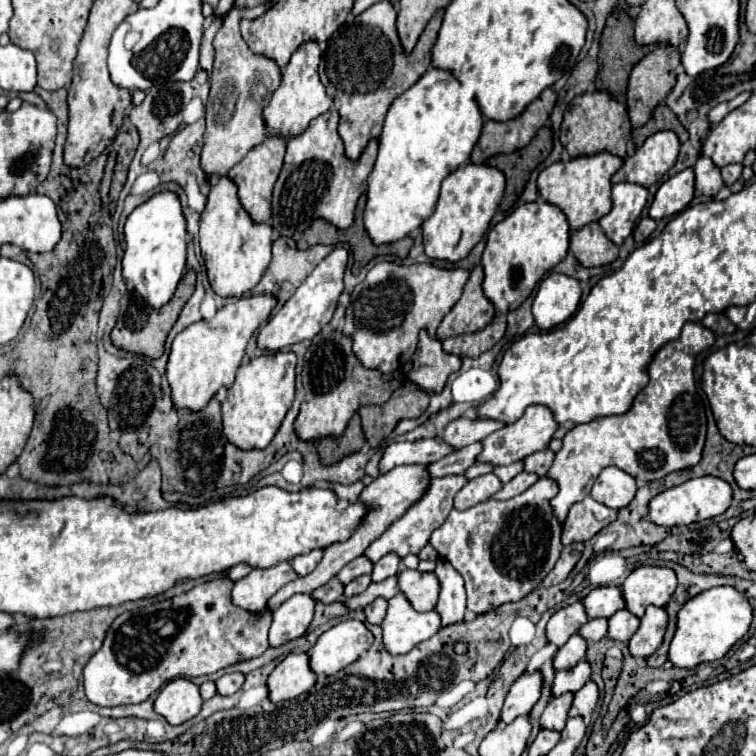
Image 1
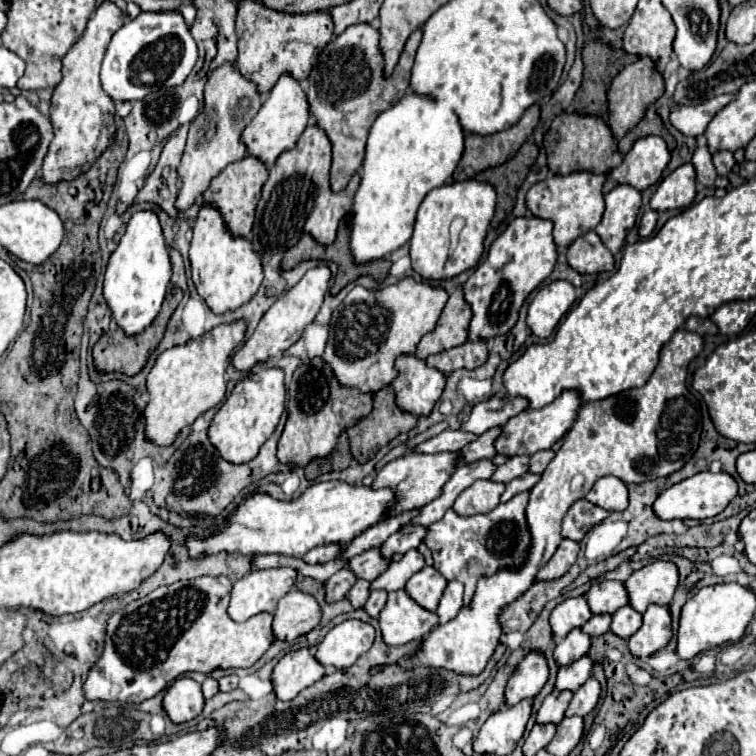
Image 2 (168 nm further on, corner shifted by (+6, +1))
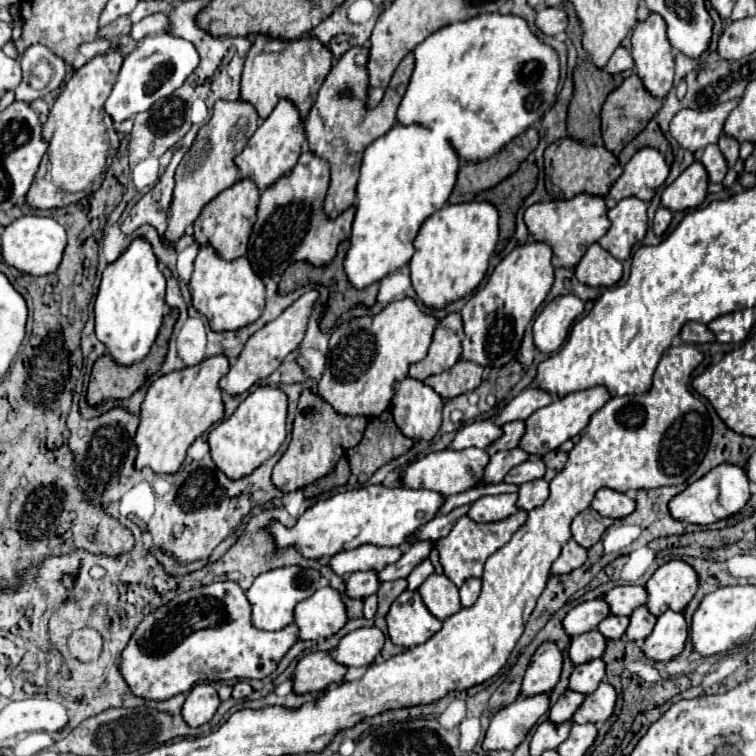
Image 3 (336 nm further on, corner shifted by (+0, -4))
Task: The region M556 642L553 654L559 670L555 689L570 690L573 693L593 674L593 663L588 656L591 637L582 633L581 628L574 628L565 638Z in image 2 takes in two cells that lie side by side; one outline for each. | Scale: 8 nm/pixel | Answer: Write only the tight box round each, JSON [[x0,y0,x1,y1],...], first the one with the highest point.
[[553,628,591,667],[555,655,593,693]]

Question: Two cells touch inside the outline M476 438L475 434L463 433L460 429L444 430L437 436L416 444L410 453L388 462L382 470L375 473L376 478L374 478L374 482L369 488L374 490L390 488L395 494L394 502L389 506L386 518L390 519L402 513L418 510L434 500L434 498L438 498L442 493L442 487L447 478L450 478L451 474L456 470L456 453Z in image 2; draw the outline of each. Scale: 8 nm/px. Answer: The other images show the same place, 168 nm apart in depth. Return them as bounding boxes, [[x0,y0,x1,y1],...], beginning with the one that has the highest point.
[[411,430,477,454],[369,452,456,519]]

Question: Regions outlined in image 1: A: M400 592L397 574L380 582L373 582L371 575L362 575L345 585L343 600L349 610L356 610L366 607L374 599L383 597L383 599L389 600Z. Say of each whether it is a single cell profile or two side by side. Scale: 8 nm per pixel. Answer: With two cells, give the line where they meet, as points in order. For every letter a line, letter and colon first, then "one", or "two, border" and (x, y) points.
A: two, border (372, 582), (362, 592), (344, 601)

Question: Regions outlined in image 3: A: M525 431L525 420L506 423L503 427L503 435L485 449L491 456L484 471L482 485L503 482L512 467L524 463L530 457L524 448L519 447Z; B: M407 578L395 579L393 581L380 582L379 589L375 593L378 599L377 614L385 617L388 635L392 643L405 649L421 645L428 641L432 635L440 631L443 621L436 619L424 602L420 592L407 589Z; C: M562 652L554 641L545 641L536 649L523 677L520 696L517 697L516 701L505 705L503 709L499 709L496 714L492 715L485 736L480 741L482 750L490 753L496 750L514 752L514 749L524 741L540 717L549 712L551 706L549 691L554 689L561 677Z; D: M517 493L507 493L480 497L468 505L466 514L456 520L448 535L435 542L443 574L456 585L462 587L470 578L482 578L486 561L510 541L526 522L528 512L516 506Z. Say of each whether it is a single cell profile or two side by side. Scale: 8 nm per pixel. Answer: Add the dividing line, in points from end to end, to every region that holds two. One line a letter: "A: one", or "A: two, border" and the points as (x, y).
A: two, border (518, 446), (516, 445), (506, 450), (498, 450), (491, 455)
B: two, border (406, 587), (391, 603), (385, 616)
C: two, border (521, 694), (523, 693), (527, 696), (541, 692), (548, 694)
D: two, border (518, 510), (504, 518), (488, 522), (477, 522), (466, 514)

